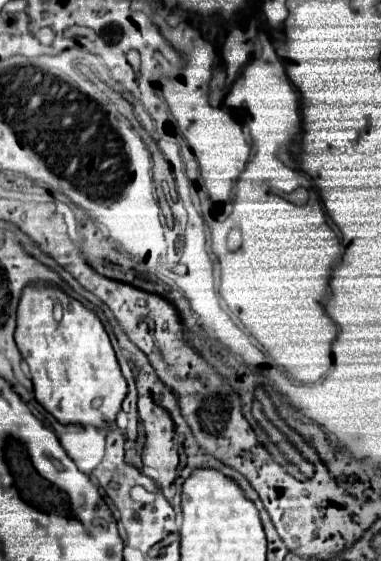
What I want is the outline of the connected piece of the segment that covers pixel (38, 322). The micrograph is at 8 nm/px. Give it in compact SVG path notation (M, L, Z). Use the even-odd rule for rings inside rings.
M28 285L24 289L20 305L18 305L16 345L18 345L24 361L30 367L36 401L50 415L54 415L58 423L62 423L62 425L90 425L96 429L106 429L108 427L106 423L116 421L116 415L118 415L122 401L126 397L126 379L120 373L110 339L108 339L100 319L92 311L88 311L84 305L80 305L76 299L68 297L66 293L62 293L56 287ZM54 301L58 301L64 309L62 323L56 323L52 317Z

